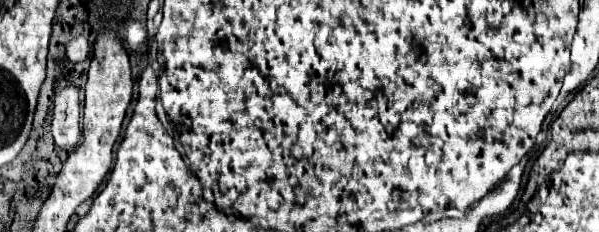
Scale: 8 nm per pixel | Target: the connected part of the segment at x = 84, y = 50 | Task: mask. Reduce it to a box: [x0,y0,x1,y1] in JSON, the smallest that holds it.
[67,36,91,62]

